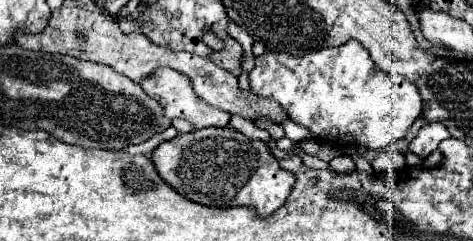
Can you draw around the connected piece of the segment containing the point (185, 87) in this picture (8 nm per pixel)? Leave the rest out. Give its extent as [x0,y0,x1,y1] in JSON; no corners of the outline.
[140,68,230,128]

